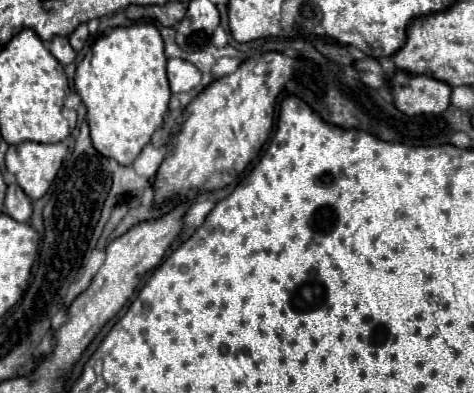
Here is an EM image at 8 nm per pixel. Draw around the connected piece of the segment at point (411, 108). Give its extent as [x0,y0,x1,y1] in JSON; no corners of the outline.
[389,72,451,116]

